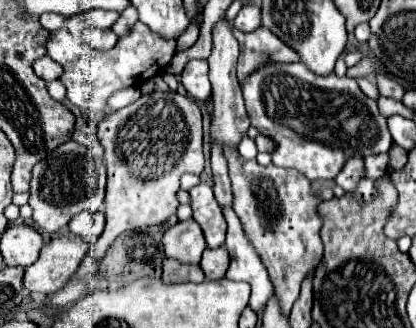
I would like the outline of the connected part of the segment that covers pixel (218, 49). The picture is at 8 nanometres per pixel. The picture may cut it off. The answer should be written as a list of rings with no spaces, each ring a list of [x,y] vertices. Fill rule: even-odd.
[[[221,17],[213,27],[213,51],[209,55],[209,79],[213,85],[213,123],[211,123],[211,139],[215,139],[221,147],[237,147],[241,137],[249,129],[249,117],[245,111],[243,95],[239,81],[235,77],[235,65],[239,57],[239,43],[231,31],[231,23],[227,17]]]

